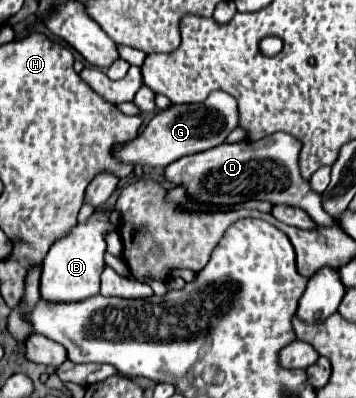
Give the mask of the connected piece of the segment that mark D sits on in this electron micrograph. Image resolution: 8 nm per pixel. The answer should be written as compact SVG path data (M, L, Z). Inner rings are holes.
M285 132L265 136L257 142L221 144L169 164L165 168L165 180L173 186L185 186L187 196L199 204L233 206L247 200L267 200L271 204L303 208L319 226L337 226L333 216L321 208L319 194L311 190L309 182L301 180L297 164L299 148L301 144Z

